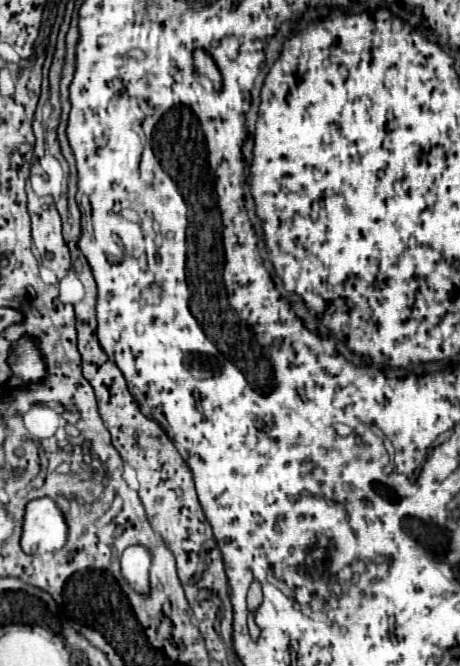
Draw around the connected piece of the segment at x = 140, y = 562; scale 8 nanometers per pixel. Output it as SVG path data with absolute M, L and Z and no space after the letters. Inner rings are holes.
M133 545L125 549L121 557L121 575L141 595L145 595L149 587L149 565L151 565L151 553L147 553L143 545Z

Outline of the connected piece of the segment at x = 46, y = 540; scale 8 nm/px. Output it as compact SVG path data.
M49 497L33 499L25 505L21 527L21 549L41 555L61 549L67 541L67 525L59 507Z

